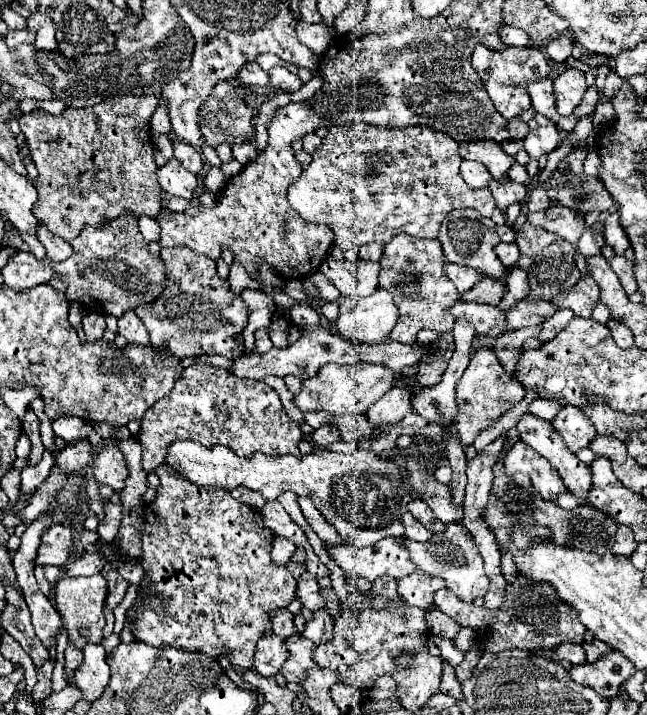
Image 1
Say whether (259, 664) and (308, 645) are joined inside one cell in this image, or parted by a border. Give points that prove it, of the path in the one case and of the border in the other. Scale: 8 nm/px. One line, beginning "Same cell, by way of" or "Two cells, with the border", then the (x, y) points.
Two cells, with the border (280, 673), (280, 668), (282, 667), (282, 664), (286, 662), (289, 656), (286, 644), (287, 637)

